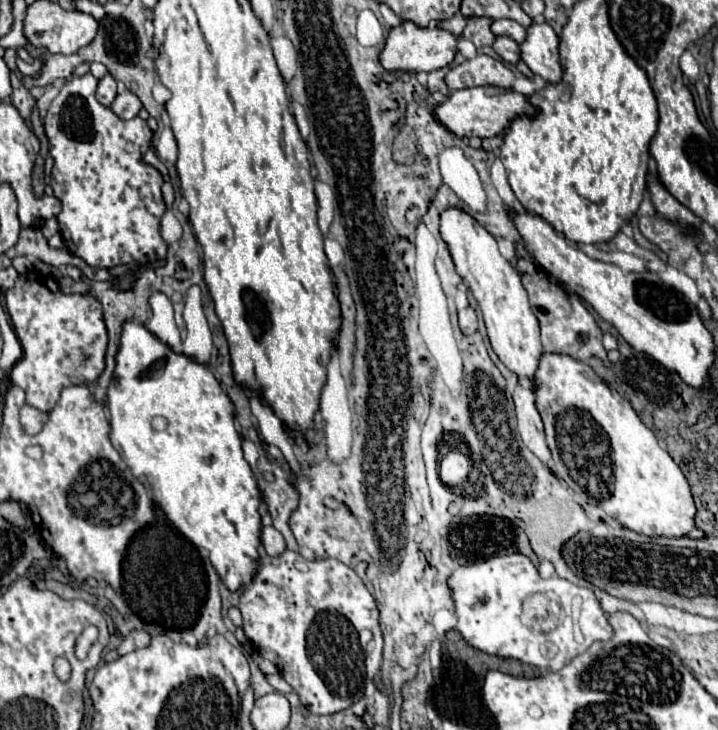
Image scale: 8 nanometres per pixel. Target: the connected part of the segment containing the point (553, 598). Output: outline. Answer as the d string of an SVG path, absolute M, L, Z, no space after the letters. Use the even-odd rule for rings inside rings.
M452 547L451 554L439 558L451 571L447 584L449 584L451 596L453 596L455 618L457 619L456 627L453 630L458 631L463 636L463 640L467 644L471 644L473 648L493 654L493 656L501 656L501 658L515 658L519 662L525 662L525 664L531 664L537 668L559 670L567 662L571 662L571 658L583 654L593 642L597 642L597 640L605 642L611 638L613 630L607 624L607 618L589 588L575 586L569 580L563 580L557 576L543 580L537 574L537 568L531 564L531 560L519 552L494 554L486 560L464 565L455 560L455 555ZM445 556L452 556L455 563L447 560ZM525 598L527 598L527 626L521 622Z

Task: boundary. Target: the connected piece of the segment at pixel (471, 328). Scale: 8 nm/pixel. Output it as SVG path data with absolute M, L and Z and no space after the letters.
M465 308L465 310L459 310L459 328L465 336L473 334L477 330L477 316L475 316L475 310L473 308Z

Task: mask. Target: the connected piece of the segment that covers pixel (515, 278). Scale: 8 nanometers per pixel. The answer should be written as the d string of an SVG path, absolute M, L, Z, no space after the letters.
M449 208L441 214L441 238L449 244L457 274L465 280L475 300L479 302L495 354L519 378L533 382L539 360L543 356L543 346L539 340L539 322L529 306L527 292L521 284L519 274L501 256L497 240L463 210Z

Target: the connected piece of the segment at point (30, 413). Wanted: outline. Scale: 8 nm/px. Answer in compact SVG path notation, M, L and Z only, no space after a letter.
M31 406L21 408L21 424L27 430L27 434L37 434L45 420L47 420L47 414L41 410L35 410Z

